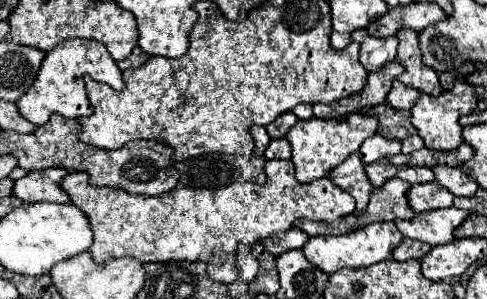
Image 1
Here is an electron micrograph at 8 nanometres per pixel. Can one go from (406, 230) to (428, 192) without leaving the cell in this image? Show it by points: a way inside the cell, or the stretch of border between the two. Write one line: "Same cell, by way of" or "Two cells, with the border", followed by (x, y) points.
Two cells, with the border (416, 214), (432, 211), (435, 209), (449, 208), (453, 206)

